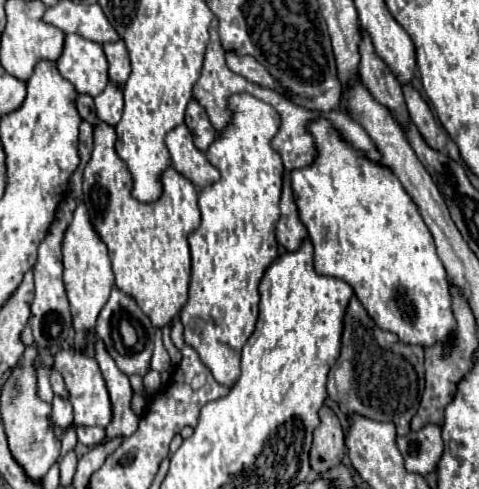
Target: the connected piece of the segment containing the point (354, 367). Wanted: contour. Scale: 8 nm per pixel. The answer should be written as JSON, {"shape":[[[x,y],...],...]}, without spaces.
{"shape":[[[352,297],[342,333],[342,353],[338,365],[344,365],[350,377],[350,391],[342,409],[374,421],[392,421],[404,435],[410,419],[416,415],[424,391],[424,349],[406,345],[394,333],[382,331],[366,313],[362,303]]]}

